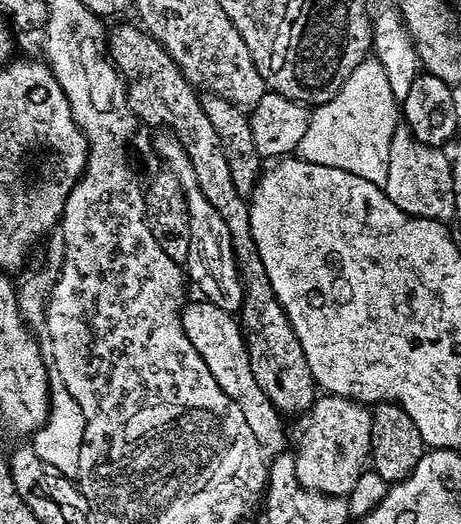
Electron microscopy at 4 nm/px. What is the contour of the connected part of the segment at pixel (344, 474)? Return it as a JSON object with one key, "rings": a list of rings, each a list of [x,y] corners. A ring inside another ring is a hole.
{"rings":[[[326,393],[318,397],[313,409],[308,413],[309,423],[305,426],[305,435],[295,449],[295,472],[297,478],[308,490],[318,490],[320,494],[331,494],[335,498],[344,498],[352,492],[355,484],[366,473],[370,461],[372,434],[372,413],[368,405],[355,402],[351,398],[340,398],[338,394]]]}

